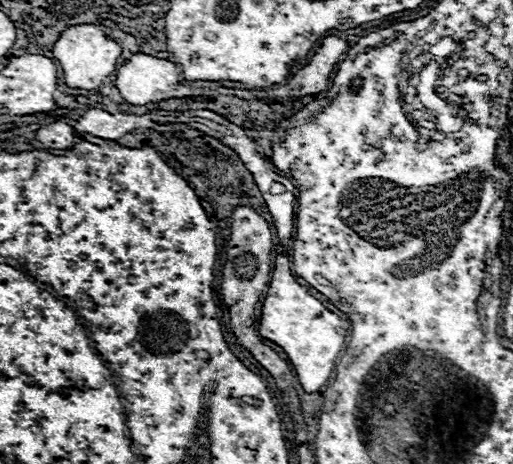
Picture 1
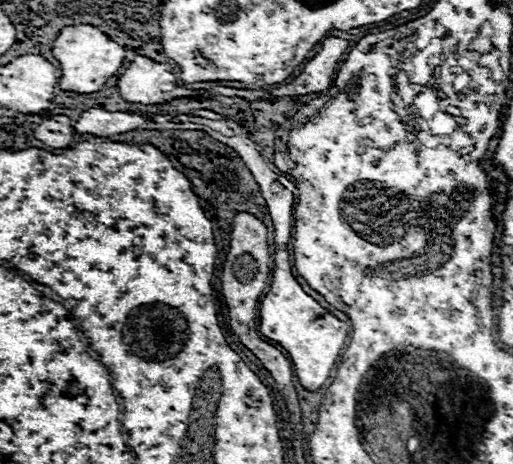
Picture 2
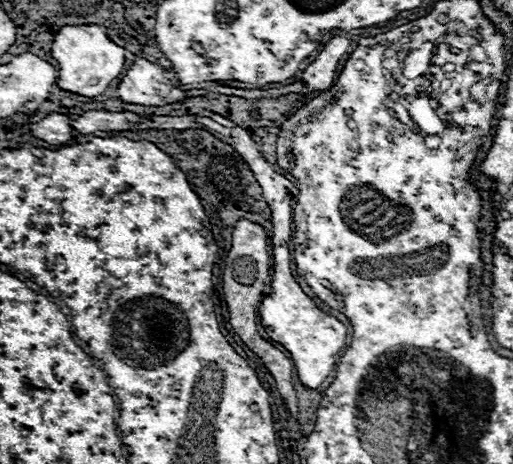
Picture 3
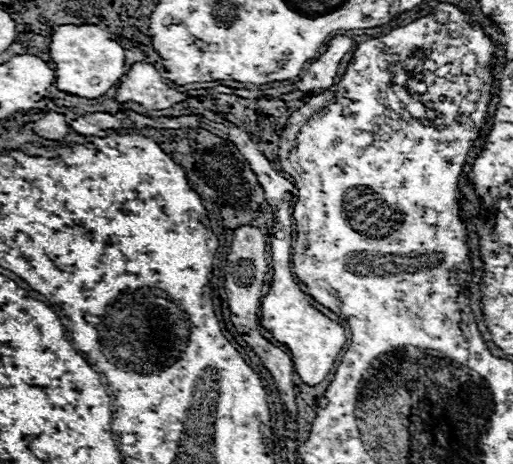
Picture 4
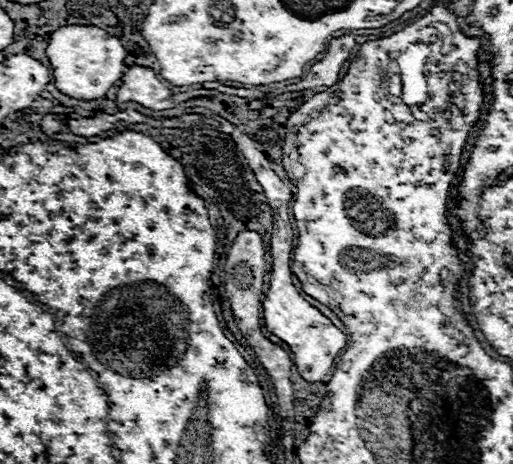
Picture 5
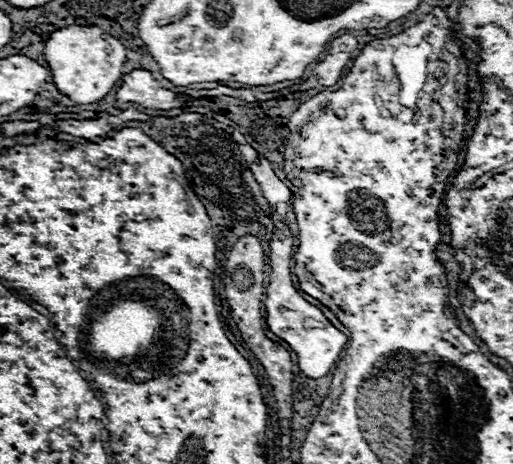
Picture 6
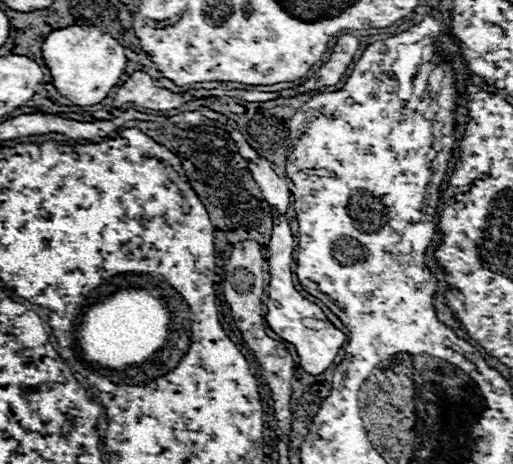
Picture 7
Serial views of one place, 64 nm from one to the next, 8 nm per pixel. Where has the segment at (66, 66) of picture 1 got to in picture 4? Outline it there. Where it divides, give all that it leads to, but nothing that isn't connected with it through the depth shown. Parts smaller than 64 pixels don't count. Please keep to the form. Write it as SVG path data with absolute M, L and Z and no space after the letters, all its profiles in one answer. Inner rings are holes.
M94 26L56 28L48 54L56 64L56 88L82 98L98 98L106 94L106 90L114 86L114 82L126 72L124 48L112 40L106 30Z

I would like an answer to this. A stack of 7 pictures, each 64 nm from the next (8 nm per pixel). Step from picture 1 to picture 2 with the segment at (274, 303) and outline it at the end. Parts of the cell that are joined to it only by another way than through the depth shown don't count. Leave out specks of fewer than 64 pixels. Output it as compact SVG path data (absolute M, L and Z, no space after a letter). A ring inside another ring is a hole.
M276 246L274 252L274 274L270 292L260 304L260 332L268 336L270 340L278 342L292 358L294 372L298 374L300 384L306 390L318 390L324 380L330 376L340 350L348 336L348 324L340 322L336 316L332 316L328 310L324 310L314 298L310 298L296 278L290 272L290 254L288 250L282 250Z

